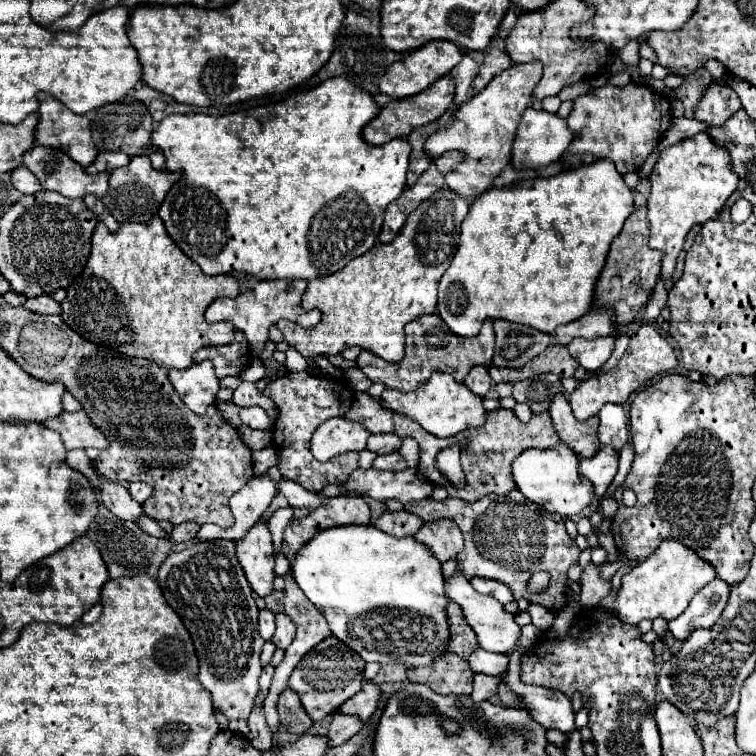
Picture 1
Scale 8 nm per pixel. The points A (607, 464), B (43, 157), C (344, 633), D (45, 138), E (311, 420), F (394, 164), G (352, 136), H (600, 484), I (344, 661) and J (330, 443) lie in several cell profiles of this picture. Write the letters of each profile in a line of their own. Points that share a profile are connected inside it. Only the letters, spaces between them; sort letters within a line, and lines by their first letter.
A H
B
C
D
E
F G
I
J

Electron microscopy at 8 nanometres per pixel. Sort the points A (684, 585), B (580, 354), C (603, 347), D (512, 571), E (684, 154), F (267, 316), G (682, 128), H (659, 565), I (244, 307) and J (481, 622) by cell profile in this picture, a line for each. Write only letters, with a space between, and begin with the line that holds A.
A H
B C
D
E
F I
G
J

